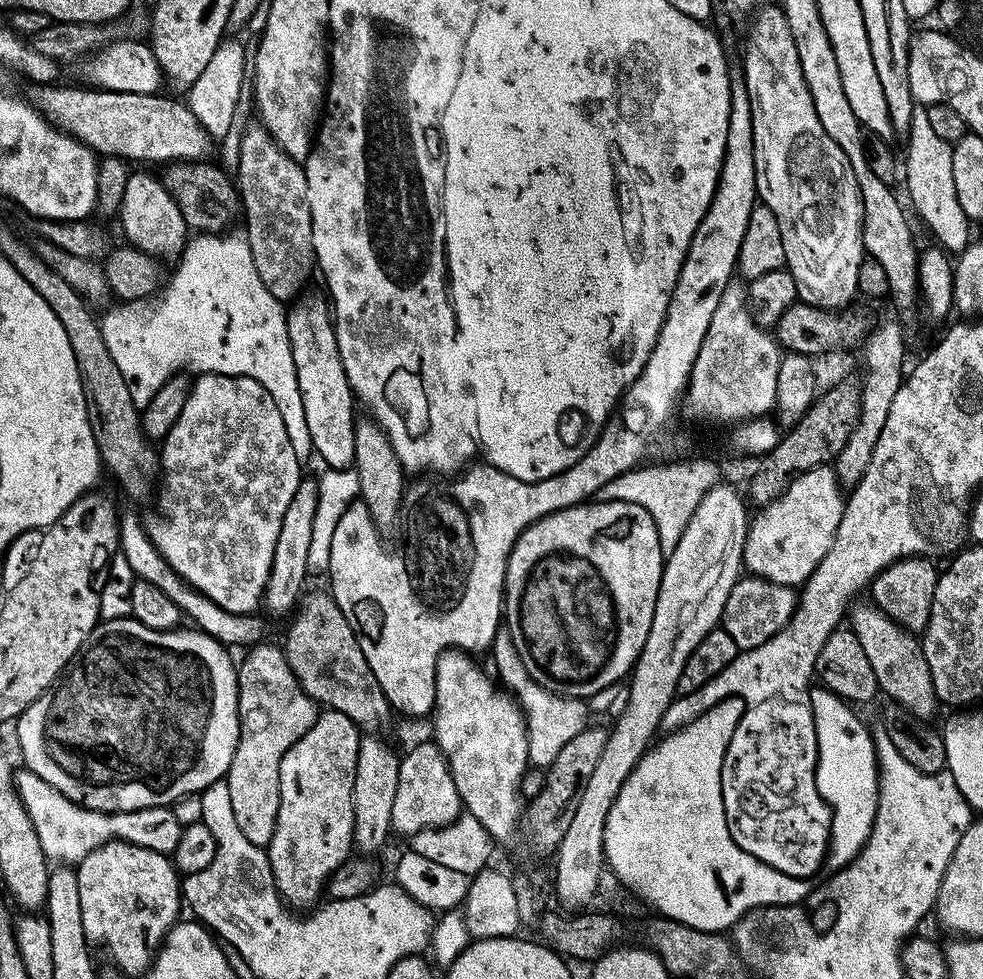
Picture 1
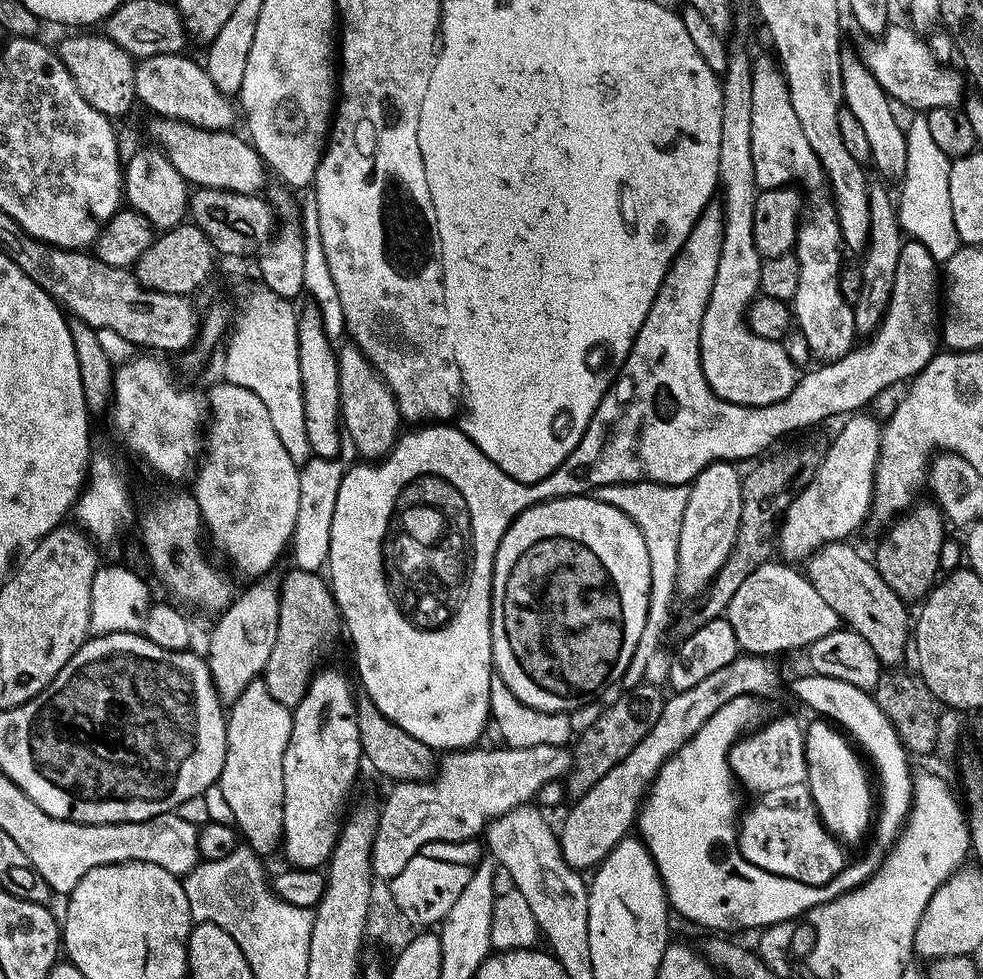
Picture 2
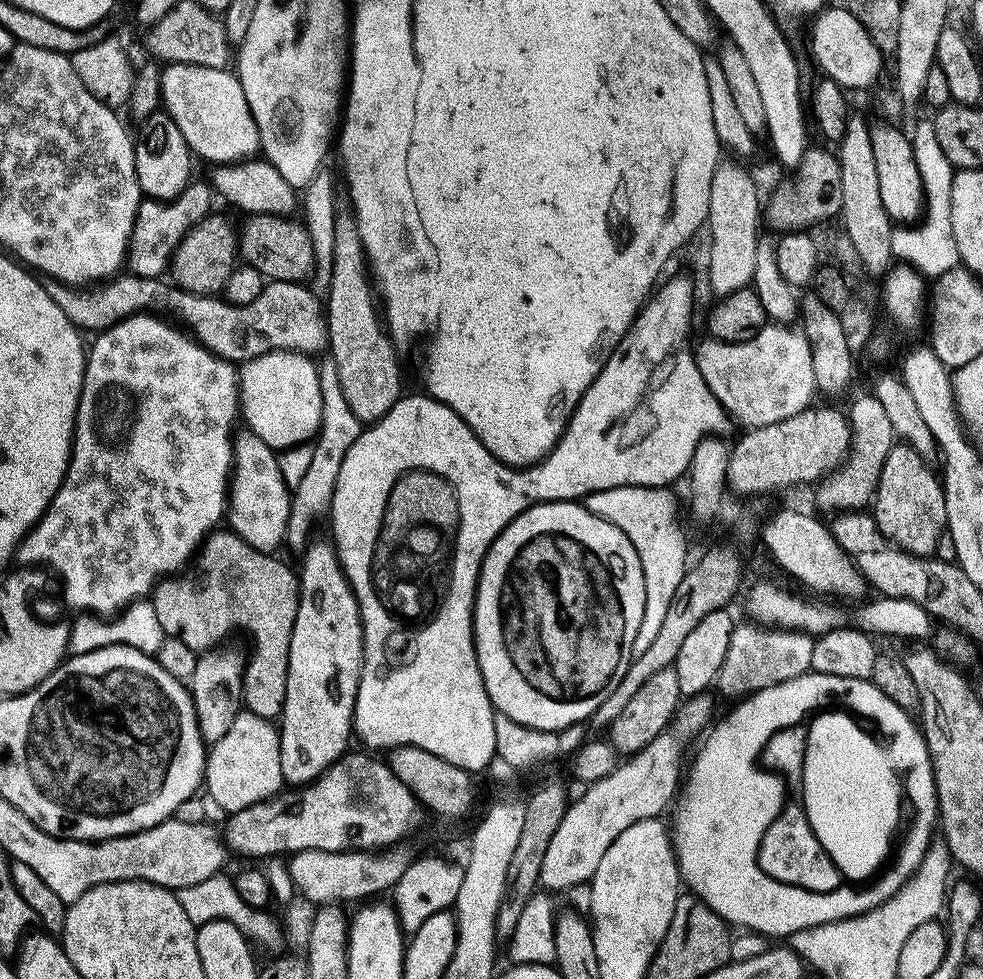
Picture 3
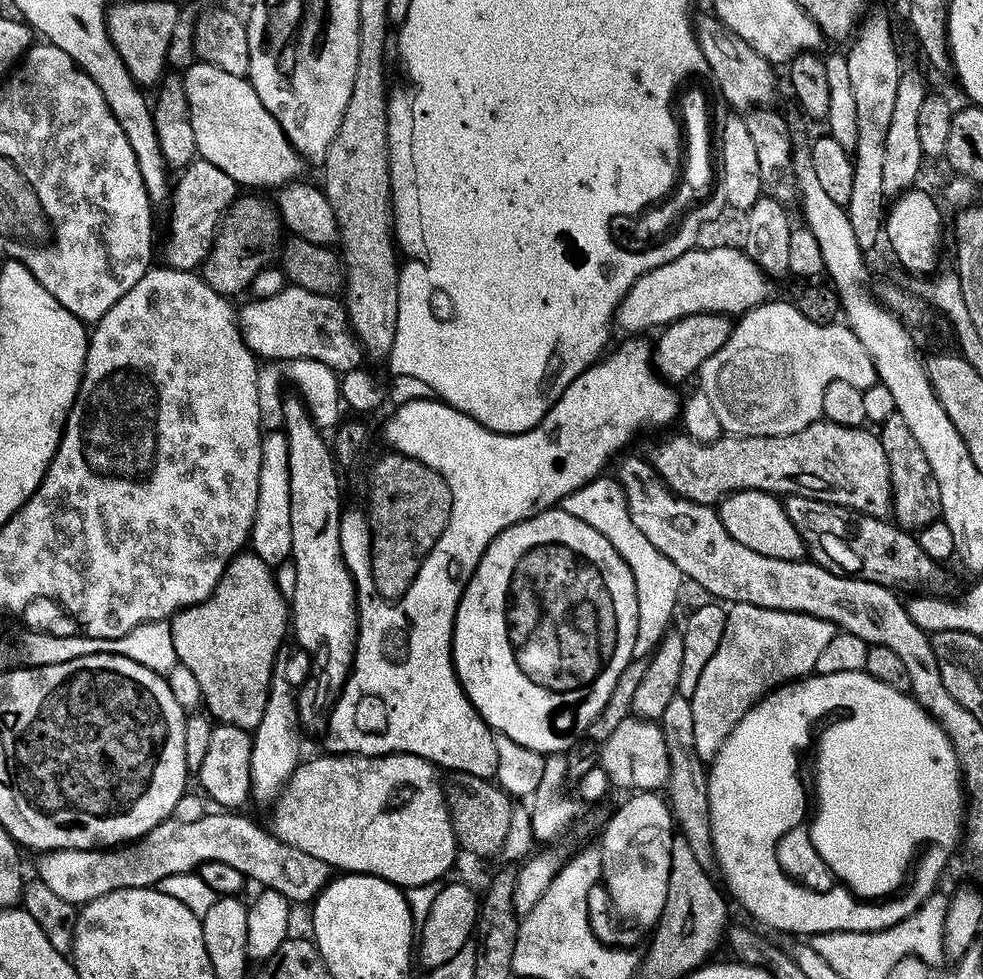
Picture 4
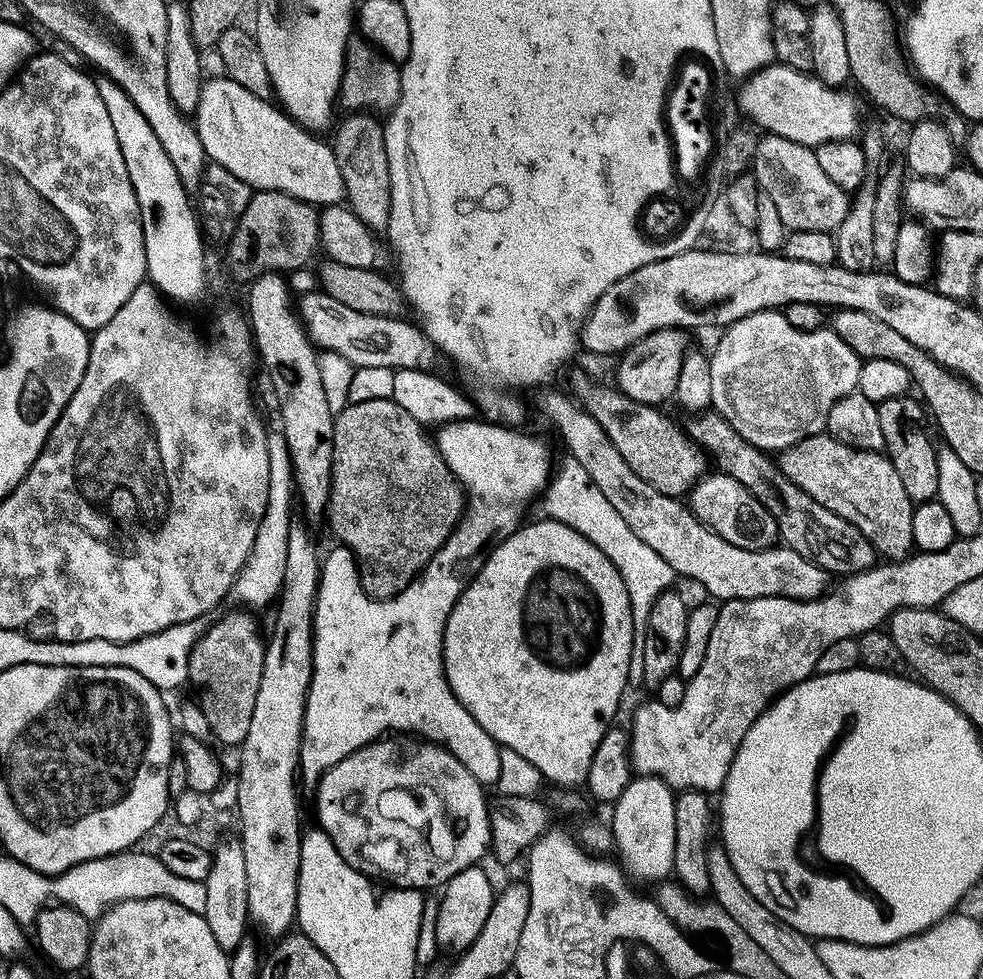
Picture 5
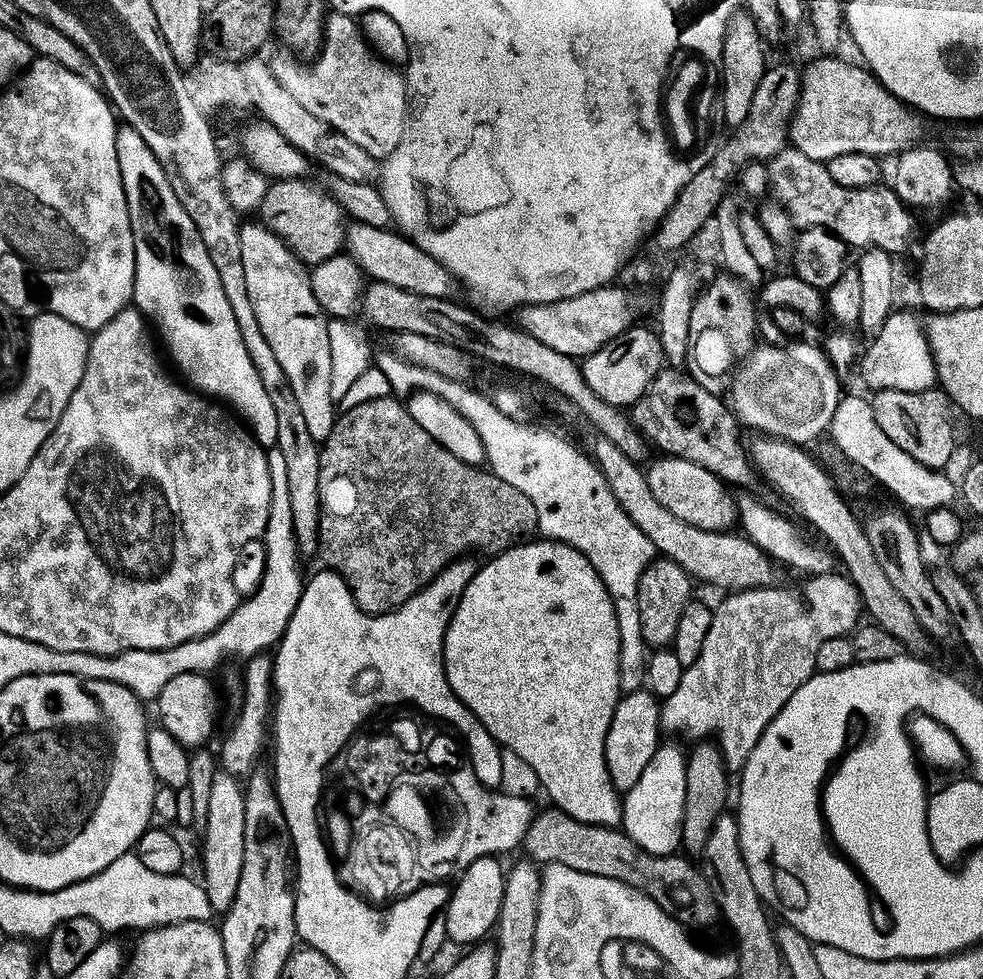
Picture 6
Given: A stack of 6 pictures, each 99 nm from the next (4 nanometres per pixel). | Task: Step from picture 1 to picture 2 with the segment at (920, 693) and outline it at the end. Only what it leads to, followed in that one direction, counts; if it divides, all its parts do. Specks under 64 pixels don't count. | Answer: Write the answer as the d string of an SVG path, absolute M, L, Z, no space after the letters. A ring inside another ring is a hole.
M837 542L834 544L823 544L818 551L813 552L806 561L806 575L811 580L814 590L822 594L823 600L834 609L834 614L840 616L841 621L849 629L856 631L870 644L874 654L884 666L900 666L904 660L904 651L910 648L910 618L908 622L909 605L882 582L875 563L868 560L856 548L851 548L851 543Z

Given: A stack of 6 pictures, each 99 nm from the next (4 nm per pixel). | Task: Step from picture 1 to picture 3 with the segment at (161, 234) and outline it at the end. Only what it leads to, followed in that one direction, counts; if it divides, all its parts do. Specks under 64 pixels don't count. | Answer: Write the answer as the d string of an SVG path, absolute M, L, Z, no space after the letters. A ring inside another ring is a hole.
M156 110L143 121L144 129L140 137L135 137L136 153L134 166L138 174L141 193L145 197L159 201L171 201L182 194L193 179L192 160L194 154L188 149L186 138L182 138L182 130L163 110Z

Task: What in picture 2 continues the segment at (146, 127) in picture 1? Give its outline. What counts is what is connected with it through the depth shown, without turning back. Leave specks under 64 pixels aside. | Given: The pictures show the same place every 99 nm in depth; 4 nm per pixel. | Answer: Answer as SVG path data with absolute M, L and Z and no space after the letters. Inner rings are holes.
M152 118L148 124L148 132L152 135L151 143L163 151L164 157L175 166L178 174L182 174L182 178L188 181L189 185L196 188L221 188L238 194L256 194L261 191L266 165L256 153L256 149L243 135L235 136L235 131L232 130L196 128L181 120L165 120L163 118Z

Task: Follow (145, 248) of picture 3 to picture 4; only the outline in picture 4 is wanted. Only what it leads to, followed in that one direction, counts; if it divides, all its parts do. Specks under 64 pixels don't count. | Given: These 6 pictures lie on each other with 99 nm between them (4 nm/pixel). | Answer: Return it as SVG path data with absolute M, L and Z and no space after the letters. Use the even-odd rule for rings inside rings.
M195 159L181 171L181 178L173 185L170 201L170 234L164 250L165 265L183 272L195 271L204 263L205 257L212 251L213 239L223 214L238 195L238 186L224 170L218 169L213 163Z

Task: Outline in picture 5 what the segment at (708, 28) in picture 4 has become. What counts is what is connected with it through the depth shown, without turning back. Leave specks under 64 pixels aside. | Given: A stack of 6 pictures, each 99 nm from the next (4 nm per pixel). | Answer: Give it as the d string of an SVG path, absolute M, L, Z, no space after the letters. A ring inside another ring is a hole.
M773 62L756 71L739 86L735 103L757 129L790 138L815 150L819 144L853 139L861 131L860 104L843 87L824 84L812 72L799 72L789 64Z

